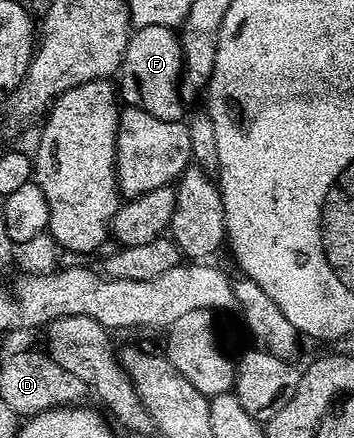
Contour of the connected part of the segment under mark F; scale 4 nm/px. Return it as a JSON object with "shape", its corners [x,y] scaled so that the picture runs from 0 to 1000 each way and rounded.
{"shape":[[[415,57],[390,62],[364,82],[364,98],[347,121],[336,178],[336,217],[367,244],[390,244],[449,276],[514,279],[525,267],[523,244],[511,237],[511,217],[500,210],[500,189],[517,180],[517,137],[511,132],[511,91],[486,62]]]}

